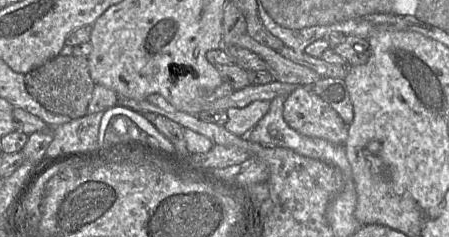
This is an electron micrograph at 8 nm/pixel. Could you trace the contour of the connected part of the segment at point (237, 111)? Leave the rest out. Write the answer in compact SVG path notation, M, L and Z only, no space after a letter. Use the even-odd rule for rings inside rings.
M256 100L243 108L227 109L228 121L225 129L239 137L246 137L270 108L270 101Z

